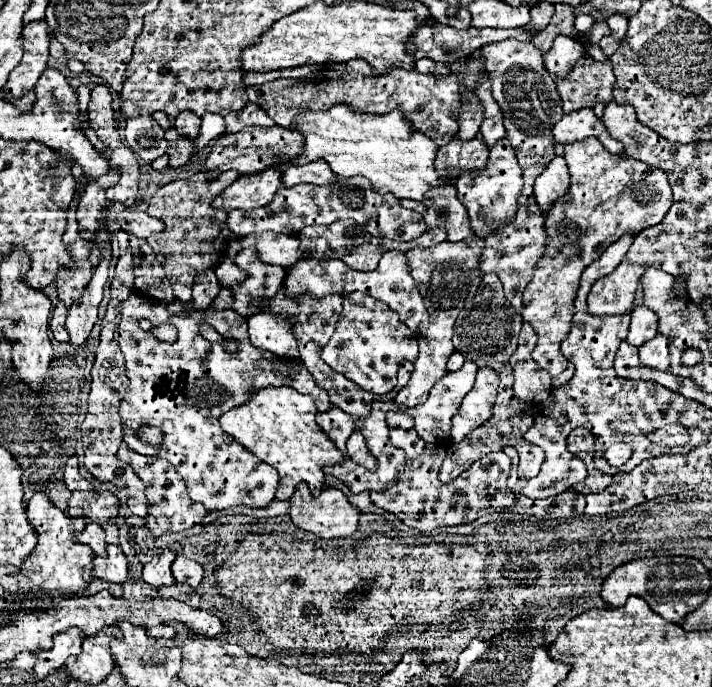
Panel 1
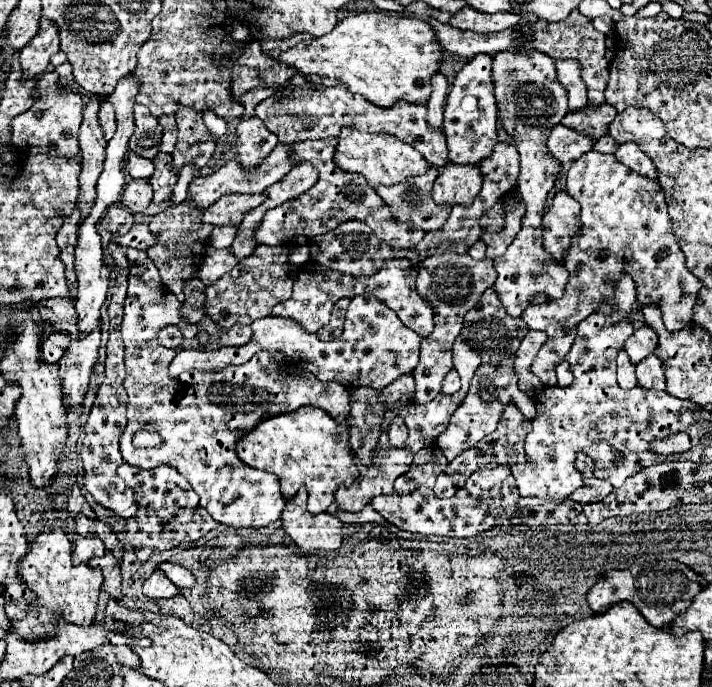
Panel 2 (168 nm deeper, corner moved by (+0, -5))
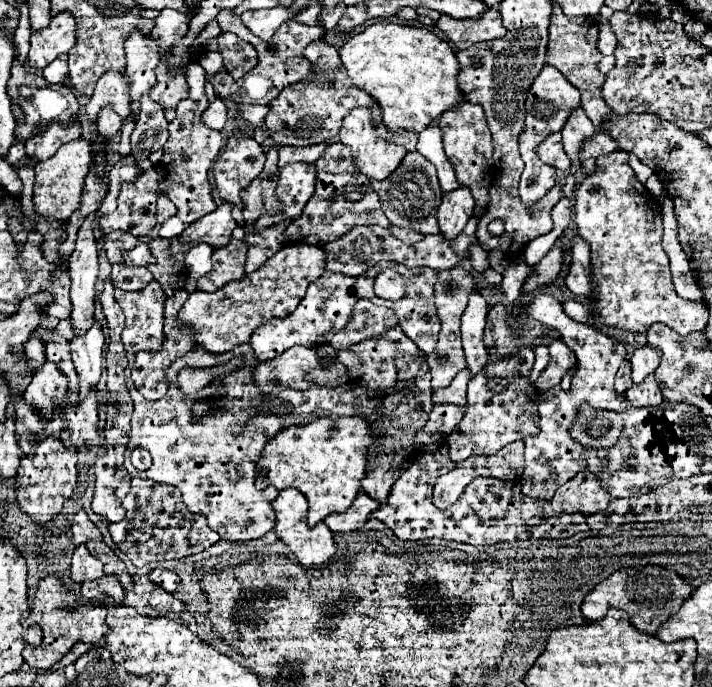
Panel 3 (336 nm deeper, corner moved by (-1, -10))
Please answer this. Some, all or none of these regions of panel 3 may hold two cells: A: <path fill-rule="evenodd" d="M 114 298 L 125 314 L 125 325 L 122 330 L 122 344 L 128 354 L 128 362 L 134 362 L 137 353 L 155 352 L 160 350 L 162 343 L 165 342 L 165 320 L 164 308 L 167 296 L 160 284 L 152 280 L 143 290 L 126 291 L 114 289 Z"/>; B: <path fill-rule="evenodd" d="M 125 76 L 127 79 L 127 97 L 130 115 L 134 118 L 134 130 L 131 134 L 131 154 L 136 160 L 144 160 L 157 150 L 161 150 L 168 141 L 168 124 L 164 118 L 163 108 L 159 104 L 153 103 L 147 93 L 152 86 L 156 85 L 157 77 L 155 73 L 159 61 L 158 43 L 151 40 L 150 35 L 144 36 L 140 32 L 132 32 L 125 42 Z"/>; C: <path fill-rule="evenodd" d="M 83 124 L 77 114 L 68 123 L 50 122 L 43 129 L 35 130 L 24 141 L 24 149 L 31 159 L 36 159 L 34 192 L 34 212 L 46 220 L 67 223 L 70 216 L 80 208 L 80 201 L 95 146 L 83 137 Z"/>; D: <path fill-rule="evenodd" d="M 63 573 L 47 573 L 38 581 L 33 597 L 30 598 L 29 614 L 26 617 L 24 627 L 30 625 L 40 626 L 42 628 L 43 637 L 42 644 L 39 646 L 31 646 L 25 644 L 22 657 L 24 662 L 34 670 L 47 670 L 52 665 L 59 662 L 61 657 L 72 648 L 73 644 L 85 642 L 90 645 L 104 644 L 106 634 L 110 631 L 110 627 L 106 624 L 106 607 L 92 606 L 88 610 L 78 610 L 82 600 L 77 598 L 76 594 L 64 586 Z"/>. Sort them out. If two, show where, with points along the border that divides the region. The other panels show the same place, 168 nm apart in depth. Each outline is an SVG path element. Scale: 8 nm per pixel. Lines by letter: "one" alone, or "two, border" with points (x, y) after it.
A: one
B: two, border (146, 94), (144, 93), (140, 97), (140, 108), (138, 115), (134, 118)
C: two, border (82, 137), (64, 143), (52, 155), (37, 161)
D: one

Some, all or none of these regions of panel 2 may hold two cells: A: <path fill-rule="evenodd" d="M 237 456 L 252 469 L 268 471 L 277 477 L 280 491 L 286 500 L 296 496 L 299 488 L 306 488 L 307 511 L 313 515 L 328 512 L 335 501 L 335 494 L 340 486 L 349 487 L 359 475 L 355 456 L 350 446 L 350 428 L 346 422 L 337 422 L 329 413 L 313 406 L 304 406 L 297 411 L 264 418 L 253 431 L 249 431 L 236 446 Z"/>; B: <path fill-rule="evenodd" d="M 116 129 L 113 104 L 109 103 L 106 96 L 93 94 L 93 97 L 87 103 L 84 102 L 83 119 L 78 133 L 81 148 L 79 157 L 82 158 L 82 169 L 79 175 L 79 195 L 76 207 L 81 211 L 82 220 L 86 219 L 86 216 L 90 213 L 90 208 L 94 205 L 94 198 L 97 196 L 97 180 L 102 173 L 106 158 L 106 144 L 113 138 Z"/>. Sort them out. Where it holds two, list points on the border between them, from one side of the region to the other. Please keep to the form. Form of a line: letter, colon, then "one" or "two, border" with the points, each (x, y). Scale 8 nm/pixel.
A: one
B: two, border (106, 99), (100, 104), (97, 117), (107, 142)

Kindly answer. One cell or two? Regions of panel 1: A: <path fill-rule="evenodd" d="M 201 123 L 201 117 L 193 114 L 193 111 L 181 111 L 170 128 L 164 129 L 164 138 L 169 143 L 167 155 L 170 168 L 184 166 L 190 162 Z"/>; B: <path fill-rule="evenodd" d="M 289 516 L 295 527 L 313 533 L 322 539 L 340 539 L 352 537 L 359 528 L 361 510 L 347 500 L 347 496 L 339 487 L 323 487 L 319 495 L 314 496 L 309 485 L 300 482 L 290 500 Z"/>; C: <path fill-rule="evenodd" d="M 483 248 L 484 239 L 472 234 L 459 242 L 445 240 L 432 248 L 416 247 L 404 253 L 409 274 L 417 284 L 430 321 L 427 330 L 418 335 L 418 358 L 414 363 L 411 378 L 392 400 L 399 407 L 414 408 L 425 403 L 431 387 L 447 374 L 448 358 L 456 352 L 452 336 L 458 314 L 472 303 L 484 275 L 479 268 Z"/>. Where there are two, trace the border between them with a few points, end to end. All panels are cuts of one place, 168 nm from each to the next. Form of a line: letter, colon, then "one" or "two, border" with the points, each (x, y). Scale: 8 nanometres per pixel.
A: two, border (173, 124), (180, 134), (194, 139)
B: one
C: one

